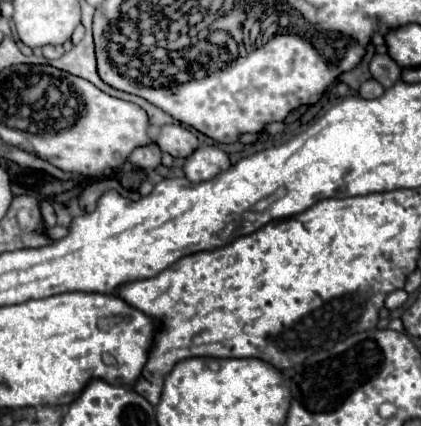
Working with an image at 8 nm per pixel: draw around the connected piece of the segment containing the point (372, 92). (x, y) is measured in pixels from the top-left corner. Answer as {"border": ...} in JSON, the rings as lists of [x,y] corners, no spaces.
{"border":[[[370,79],[370,81],[364,81],[362,85],[360,85],[360,91],[358,91],[362,97],[382,97],[382,93],[384,93],[384,87],[378,83],[378,81],[374,81],[374,79]]]}

